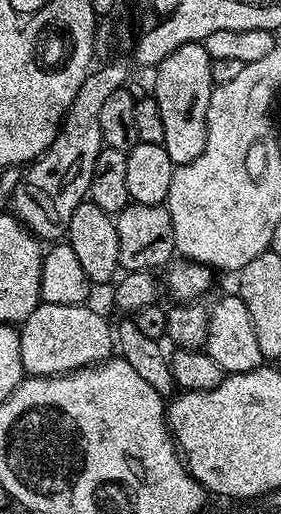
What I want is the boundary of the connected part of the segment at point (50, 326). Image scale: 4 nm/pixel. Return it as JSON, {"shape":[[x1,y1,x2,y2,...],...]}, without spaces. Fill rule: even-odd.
{"shape":[[42,302,27,316,27,320,20,323,21,359,26,375,35,378,49,378,52,374,70,374,72,370,81,370,84,366,95,366,104,362,115,350,115,330,97,310,92,310,89,304,76,306,75,304,51,304]]}

